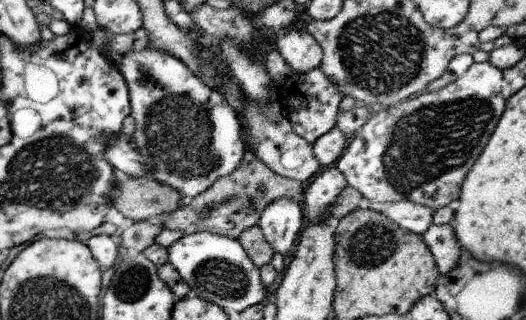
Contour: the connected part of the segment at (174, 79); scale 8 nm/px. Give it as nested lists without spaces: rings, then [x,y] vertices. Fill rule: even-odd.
[[[147,47],[145,50],[139,52],[125,53],[118,68],[127,83],[131,116],[135,119],[135,130],[130,139],[135,148],[142,156],[147,157],[149,164],[153,167],[153,173],[151,175],[154,179],[176,189],[185,198],[185,201],[187,201],[204,193],[219,177],[224,177],[232,173],[238,167],[246,149],[244,142],[241,140],[241,127],[239,127],[239,123],[237,122],[239,119],[238,115],[234,114],[235,109],[224,99],[224,96],[218,90],[208,87],[197,75],[194,75],[194,72],[191,72],[182,60],[176,59],[174,56],[163,51]]]

